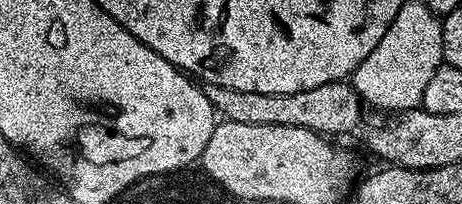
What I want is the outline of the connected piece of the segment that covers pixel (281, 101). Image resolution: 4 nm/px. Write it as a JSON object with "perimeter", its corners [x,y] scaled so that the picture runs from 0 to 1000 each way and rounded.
{"perimeter":[[[751,397],[701,407],[636,461],[563,461],[558,446],[502,441],[500,426],[435,407],[437,456],[483,578],[539,613],[619,613],[671,632],[690,662],[758,657],[784,608],[786,495]]]}

